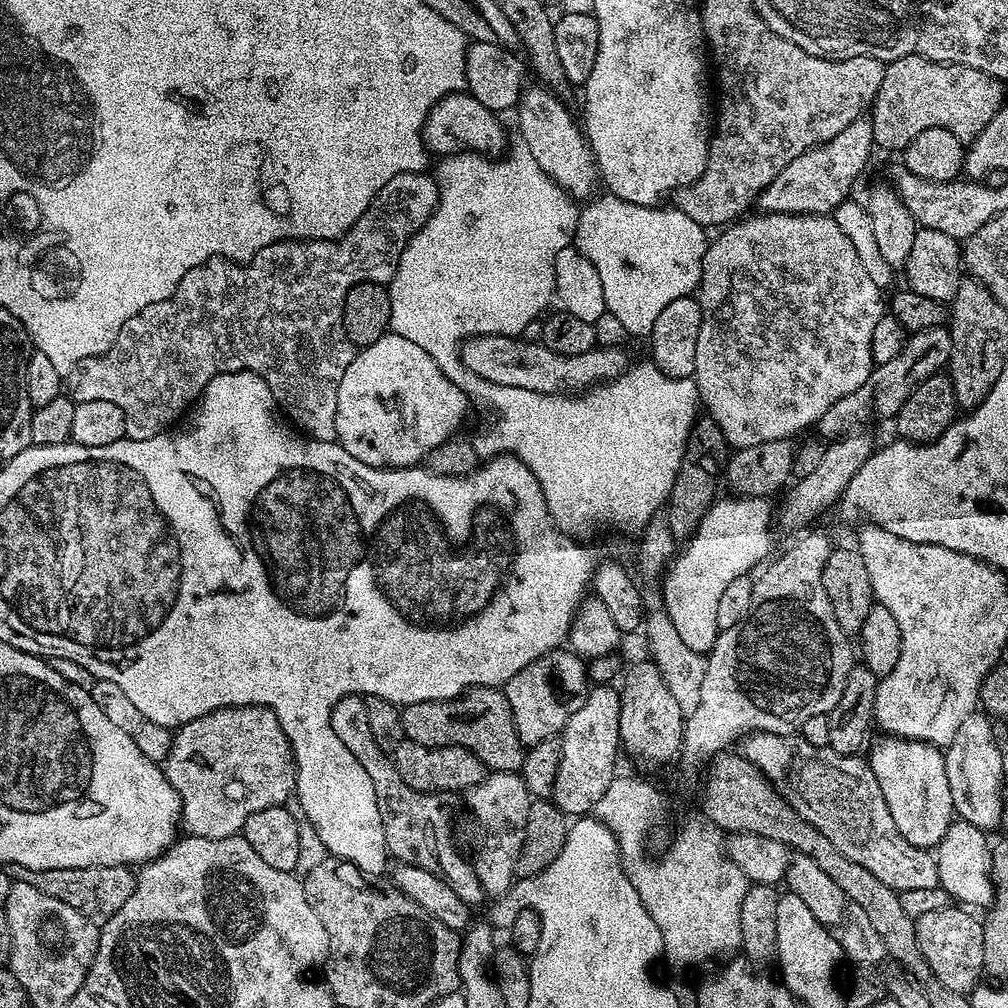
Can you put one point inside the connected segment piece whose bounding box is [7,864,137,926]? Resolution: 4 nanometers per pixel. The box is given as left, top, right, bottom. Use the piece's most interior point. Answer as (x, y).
(98, 892)

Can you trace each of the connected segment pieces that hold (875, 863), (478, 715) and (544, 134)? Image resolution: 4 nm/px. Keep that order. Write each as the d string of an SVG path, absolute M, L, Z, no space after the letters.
M769 732L743 737L738 752L766 777L780 799L824 834L850 862L870 870L878 882L886 882L886 886L899 893L930 890L939 885L935 855L910 846L902 838L867 759L860 760L859 755L843 756L829 747L810 746L799 734L779 736Z
M469 688L463 696L456 696L452 700L427 700L426 702L405 704L400 717L402 718L404 739L418 742L418 746L430 746L431 748L462 746L466 750L470 750L470 754L477 756L484 764L485 769L492 772L519 773L524 767L526 748L518 738L512 711L500 688Z
M543 86L525 87L520 93L518 111L520 110L519 139L534 154L534 162L543 170L563 192L577 201L584 202L597 191L598 169L596 156L588 145L583 127L572 117L565 101L555 96Z

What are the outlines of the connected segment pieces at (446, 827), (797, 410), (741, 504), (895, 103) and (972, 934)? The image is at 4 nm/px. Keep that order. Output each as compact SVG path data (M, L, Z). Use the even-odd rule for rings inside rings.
M343 696L330 714L330 726L334 726L334 734L338 734L346 750L358 758L362 770L370 774L374 798L378 798L378 814L382 814L382 830L386 834L389 857L401 865L413 864L436 875L469 906L485 903L482 882L478 882L475 867L460 857L452 841L452 804L448 801L451 799L438 792L419 792L402 782L395 759L384 752L378 742L374 742L374 734L370 734L364 702L363 696Z
M761 211L759 215L749 215L727 225L719 233L721 236L709 243L698 289L702 330L698 330L698 354L694 354L696 395L706 416L717 424L718 430L723 434L725 445L733 449L758 446L771 440L786 440L793 435L791 432L796 432L799 428L811 429L822 418L822 414L826 414L826 410L830 410L830 406L838 402L838 398L846 398L846 394L858 390L858 386L862 386L862 382L866 382L866 378L872 373L874 365L870 342L874 326L878 326L878 322L886 314L885 293L874 286L874 281L870 274L866 274L850 238L842 234L838 222L831 215L795 216L789 212L765 211Z
M731 495L715 501L662 576L666 614L670 614L670 622L674 622L674 630L678 630L682 642L695 652L700 652L700 644L708 644L714 635L716 607L726 586L730 586L734 578L749 575L751 568L759 569L773 555L773 505L771 508L768 505L771 503L764 498Z
M921 56L889 60L882 86L870 109L875 147L903 150L922 130L931 128L945 128L954 138L971 142L986 130L990 118L1005 107L1004 88L990 74L965 64L927 60Z
M949 906L934 914L922 914L922 918L915 920L918 950L922 950L922 958L928 963L938 982L942 982L946 990L965 994L971 994L984 976L982 966L984 925L979 919L975 920L971 914L973 915L971 911L963 907Z

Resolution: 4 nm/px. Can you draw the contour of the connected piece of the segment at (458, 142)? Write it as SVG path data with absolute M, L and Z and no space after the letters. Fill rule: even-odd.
M467 91L451 92L449 96L443 96L430 110L430 114L424 123L424 147L429 153L437 157L456 156L460 152L478 152L481 154L500 154L504 148L504 128L500 125L501 117L491 112L486 106L475 100Z

